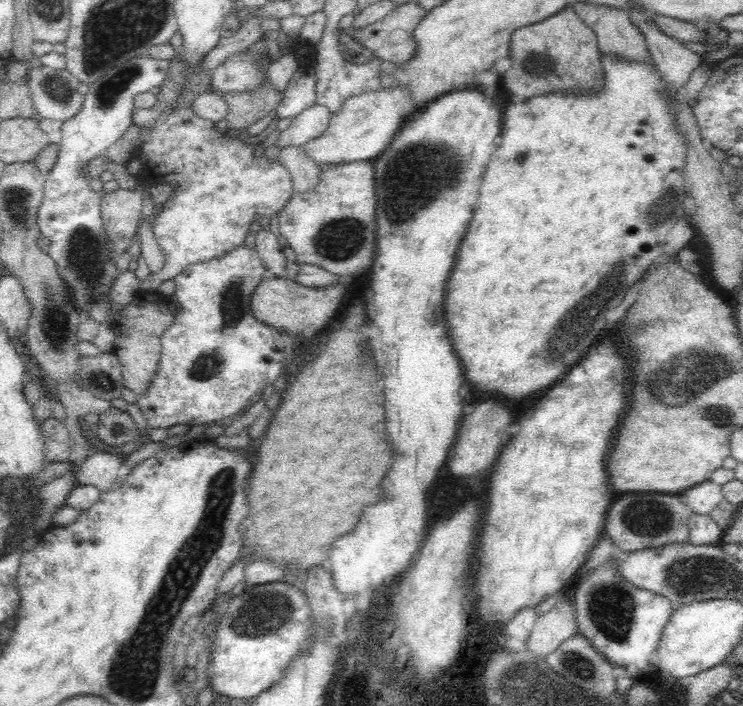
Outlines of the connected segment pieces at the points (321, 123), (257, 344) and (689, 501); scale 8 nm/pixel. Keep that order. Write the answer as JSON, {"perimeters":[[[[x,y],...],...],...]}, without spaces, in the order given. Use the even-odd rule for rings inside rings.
{"perimeters":[[[[320,104],[310,106],[308,110],[298,114],[284,132],[280,132],[274,146],[280,152],[284,152],[284,148],[288,148],[288,146],[302,148],[306,142],[320,138],[326,132],[326,128],[330,124],[330,116],[332,116],[332,112],[326,106],[320,106]]],[[[240,244],[232,250],[214,256],[212,260],[190,264],[184,268],[176,280],[176,322],[160,336],[162,342],[162,366],[158,368],[146,394],[136,396],[138,406],[150,428],[172,428],[172,426],[202,426],[204,422],[222,420],[234,416],[242,410],[248,410],[266,386],[274,386],[286,370],[286,346],[288,340],[282,332],[276,332],[268,326],[262,326],[252,314],[254,292],[266,276],[266,266],[256,250],[256,246]]],[[[710,480],[696,484],[694,488],[688,488],[680,494],[682,502],[692,510],[692,514],[700,516],[712,516],[712,510],[724,500],[724,492],[720,484],[714,484]]]]}

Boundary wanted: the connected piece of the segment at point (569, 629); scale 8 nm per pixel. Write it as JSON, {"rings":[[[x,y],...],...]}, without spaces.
{"rings":[[[566,600],[536,620],[532,634],[528,634],[526,648],[536,656],[546,658],[576,632],[578,624],[574,616],[574,606]]]}

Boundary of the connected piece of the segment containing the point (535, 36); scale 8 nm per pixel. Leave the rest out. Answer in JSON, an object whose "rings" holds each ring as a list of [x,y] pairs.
{"rings":[[[572,6],[562,8],[562,12],[556,12],[554,16],[538,22],[538,24],[530,24],[530,26],[522,26],[512,34],[512,42],[510,42],[510,60],[512,66],[510,70],[502,76],[502,86],[504,90],[510,90],[512,98],[516,100],[528,100],[532,96],[542,96],[548,92],[572,92],[572,94],[584,94],[586,90],[594,92],[602,88],[602,52],[598,48],[598,40],[596,34],[592,32],[592,28],[580,20],[580,16],[574,12]]]}

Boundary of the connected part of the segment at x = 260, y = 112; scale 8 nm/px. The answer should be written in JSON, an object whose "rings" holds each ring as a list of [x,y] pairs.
{"rings":[[[266,78],[262,86],[256,90],[244,90],[244,92],[232,90],[220,96],[228,106],[228,114],[224,118],[226,128],[228,132],[238,132],[238,134],[242,130],[248,130],[254,122],[266,118],[272,110],[278,110],[284,100],[284,92],[276,90],[270,78]]]}

